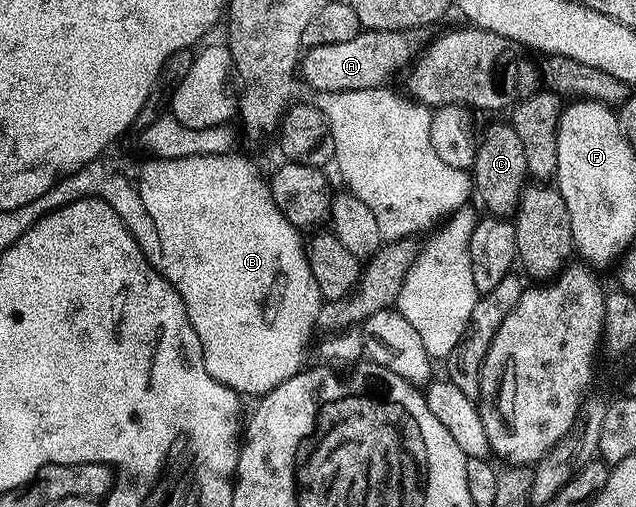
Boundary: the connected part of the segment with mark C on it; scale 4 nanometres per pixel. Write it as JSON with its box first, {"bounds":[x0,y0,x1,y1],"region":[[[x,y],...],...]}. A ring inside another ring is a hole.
{"bounds":[473,122,529,217],"region":[[[510,122],[495,123],[487,132],[482,132],[475,149],[473,164],[473,195],[483,202],[488,216],[511,217],[519,207],[519,198],[522,195],[529,176],[525,165],[525,149],[521,149],[521,137],[517,137]]]}

